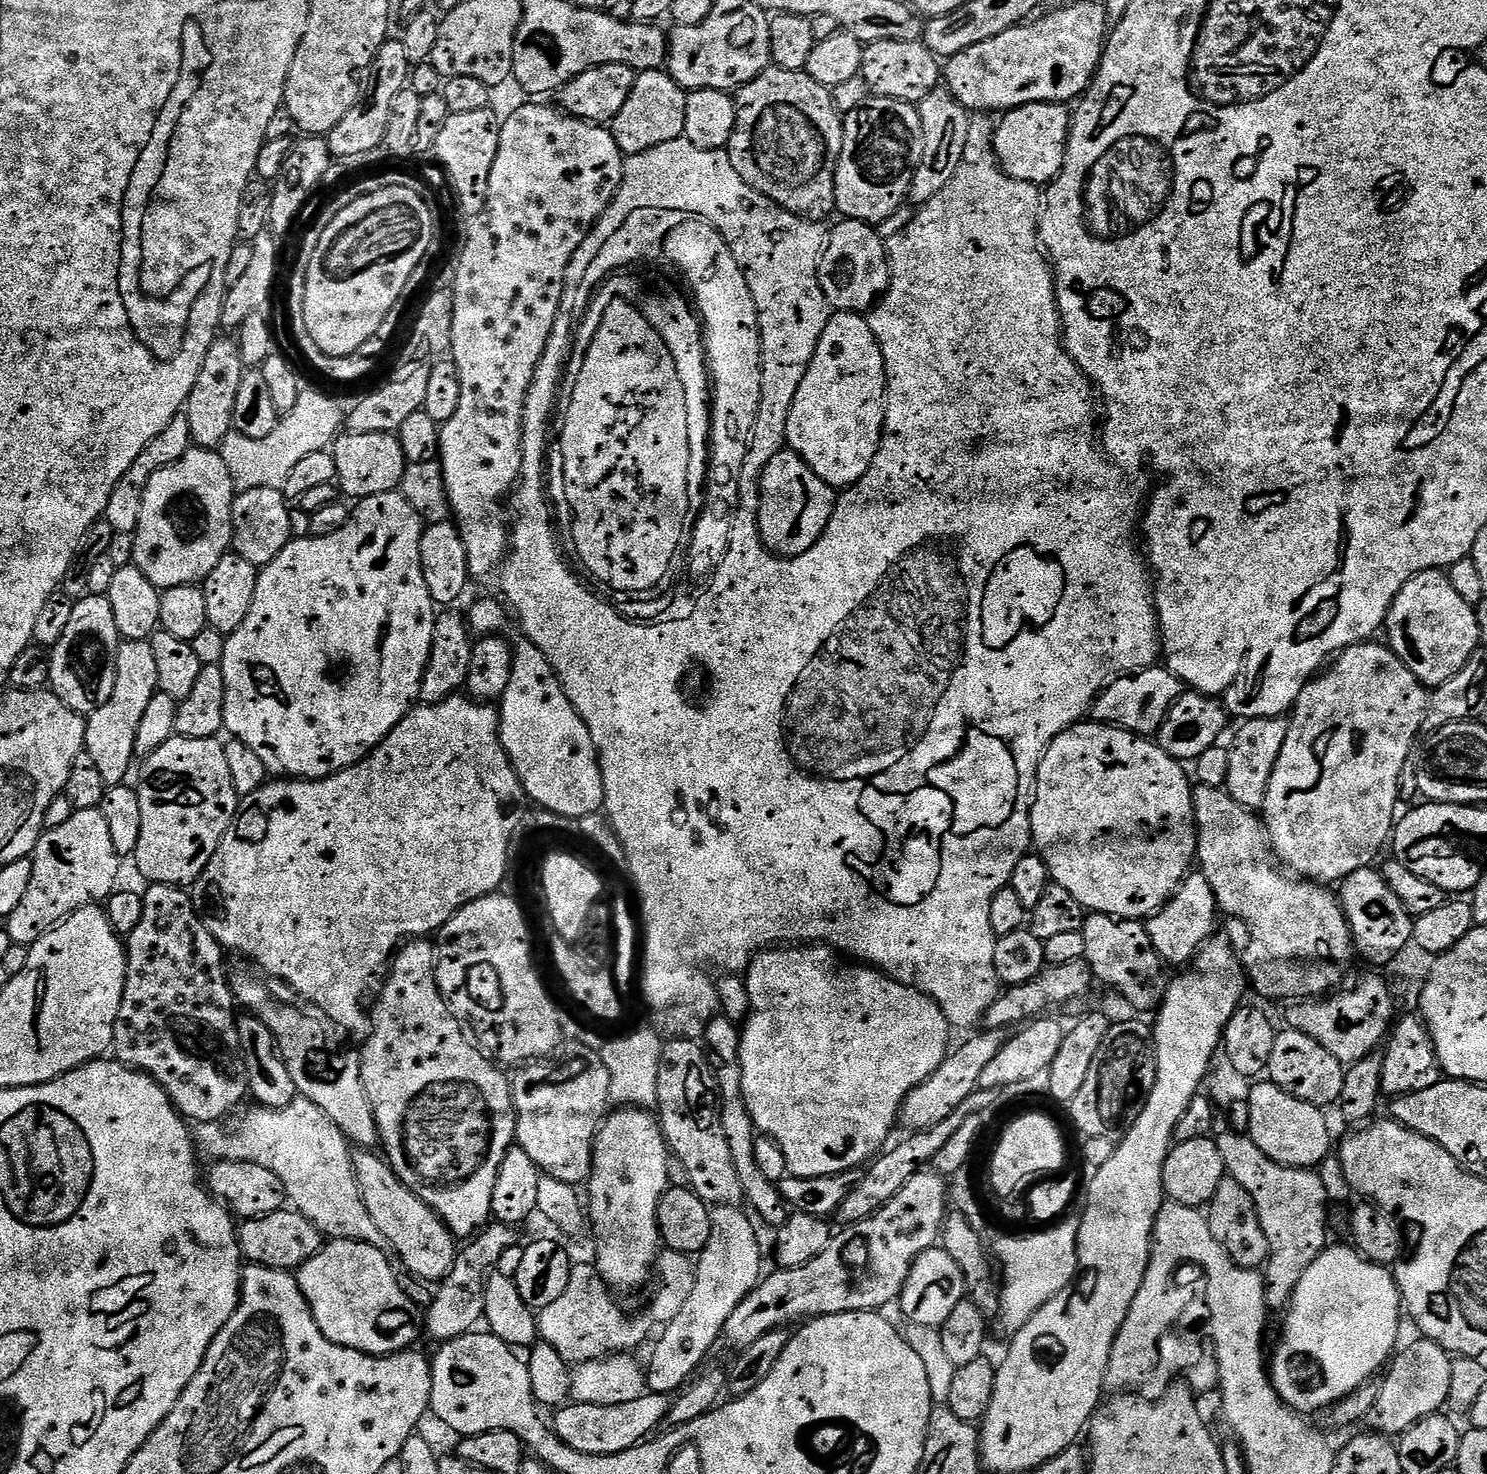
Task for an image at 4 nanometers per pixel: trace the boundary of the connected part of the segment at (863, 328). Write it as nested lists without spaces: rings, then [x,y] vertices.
[[[833,311],[826,322],[826,330],[822,330],[822,338],[818,338],[818,346],[814,350],[814,358],[806,369],[806,378],[798,386],[798,394],[794,394],[794,406],[790,406],[790,418],[786,422],[784,439],[791,451],[797,452],[830,487],[843,490],[852,487],[870,470],[870,459],[856,460],[856,436],[868,440],[879,437],[886,419],[886,397],[888,395],[888,379],[884,369],[882,350],[872,333],[872,325],[859,312]]]

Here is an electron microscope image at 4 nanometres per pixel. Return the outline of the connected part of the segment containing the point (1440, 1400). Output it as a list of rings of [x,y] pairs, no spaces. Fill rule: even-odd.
[[[1416,1338],[1413,1344],[1408,1344],[1399,1349],[1393,1355],[1386,1371],[1383,1373],[1384,1380],[1379,1381],[1380,1389],[1374,1406],[1368,1411],[1366,1424],[1369,1424],[1373,1433],[1389,1438],[1399,1438],[1404,1435],[1414,1422],[1418,1422],[1424,1416],[1435,1416],[1447,1405],[1450,1394],[1450,1366],[1453,1357],[1442,1346],[1438,1346],[1432,1340]]]

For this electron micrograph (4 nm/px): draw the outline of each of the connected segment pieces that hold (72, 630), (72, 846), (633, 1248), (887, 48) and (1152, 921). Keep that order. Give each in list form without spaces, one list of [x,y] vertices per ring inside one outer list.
[[[87,594],[77,599],[72,606],[70,622],[62,638],[50,649],[50,678],[48,684],[70,710],[87,718],[94,710],[110,702],[116,681],[116,655],[122,637],[114,622],[114,610],[110,610],[107,596]]]
[[[99,808],[75,810],[62,826],[41,832],[30,859],[30,887],[18,910],[6,917],[6,931],[14,944],[35,944],[73,912],[87,904],[99,905],[117,891],[116,879],[120,876],[122,858],[114,850],[106,818],[102,818]]]
[[[620,1106],[615,1111],[601,1124],[592,1142],[586,1216],[590,1221],[591,1239],[596,1239],[596,1271],[609,1288],[628,1292],[650,1280],[662,1251],[656,1215],[659,1202],[670,1187],[670,1153],[659,1119],[651,1111],[631,1106]]]
[[[879,40],[865,47],[859,76],[866,82],[872,96],[894,98],[898,102],[919,106],[926,98],[926,94],[941,87],[942,64],[920,40],[902,42]]]
[[[1193,870],[1185,876],[1180,889],[1158,911],[1147,917],[1148,937],[1165,965],[1188,966],[1196,959],[1203,944],[1211,940],[1217,931],[1216,916],[1218,905],[1214,890],[1210,890],[1210,882],[1206,882],[1203,872]]]

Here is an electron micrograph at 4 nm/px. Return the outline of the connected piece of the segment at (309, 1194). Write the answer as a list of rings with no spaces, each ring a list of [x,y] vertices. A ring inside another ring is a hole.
[[[297,1095],[296,1099],[281,1108],[251,1107],[233,1112],[223,1122],[211,1120],[197,1123],[191,1129],[192,1143],[196,1145],[197,1153],[201,1157],[209,1156],[209,1161],[212,1162],[245,1160],[258,1166],[266,1166],[266,1170],[274,1170],[274,1174],[282,1178],[287,1203],[295,1211],[303,1214],[325,1237],[333,1240],[354,1239],[369,1243],[375,1248],[384,1248],[382,1230],[378,1230],[378,1226],[374,1226],[374,1222],[370,1219],[370,1214],[366,1214],[366,1206],[358,1190],[358,1178],[352,1169],[354,1154],[350,1149],[350,1141],[344,1137],[342,1130],[334,1126],[334,1122],[330,1122],[330,1118],[326,1118],[326,1114],[322,1114],[322,1110],[314,1106],[314,1102],[310,1102],[302,1095]]]

